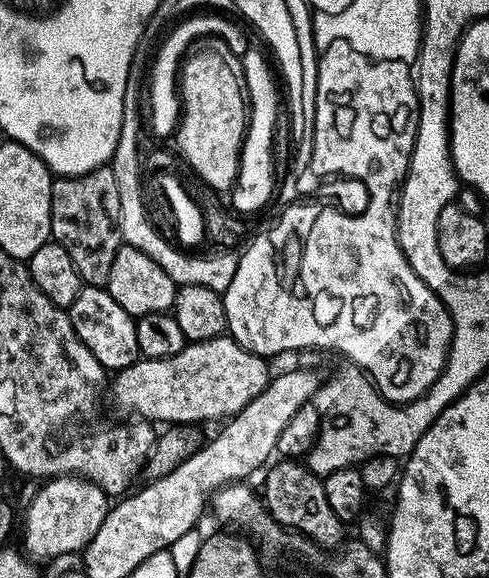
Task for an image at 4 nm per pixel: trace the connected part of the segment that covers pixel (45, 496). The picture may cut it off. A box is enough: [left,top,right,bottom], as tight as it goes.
[21,475,109,562]

